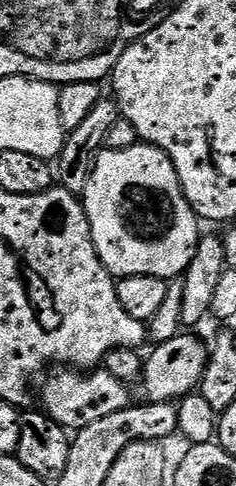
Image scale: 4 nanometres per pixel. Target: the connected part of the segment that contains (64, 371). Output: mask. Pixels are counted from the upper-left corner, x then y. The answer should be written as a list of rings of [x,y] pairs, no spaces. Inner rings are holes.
[[[55,366],[46,376],[42,407],[52,420],[68,430],[78,430],[89,426],[89,422],[98,422],[99,419],[106,418],[108,414],[117,414],[117,410],[128,407],[133,400],[130,392],[132,389],[106,370],[86,372],[70,366]]]

